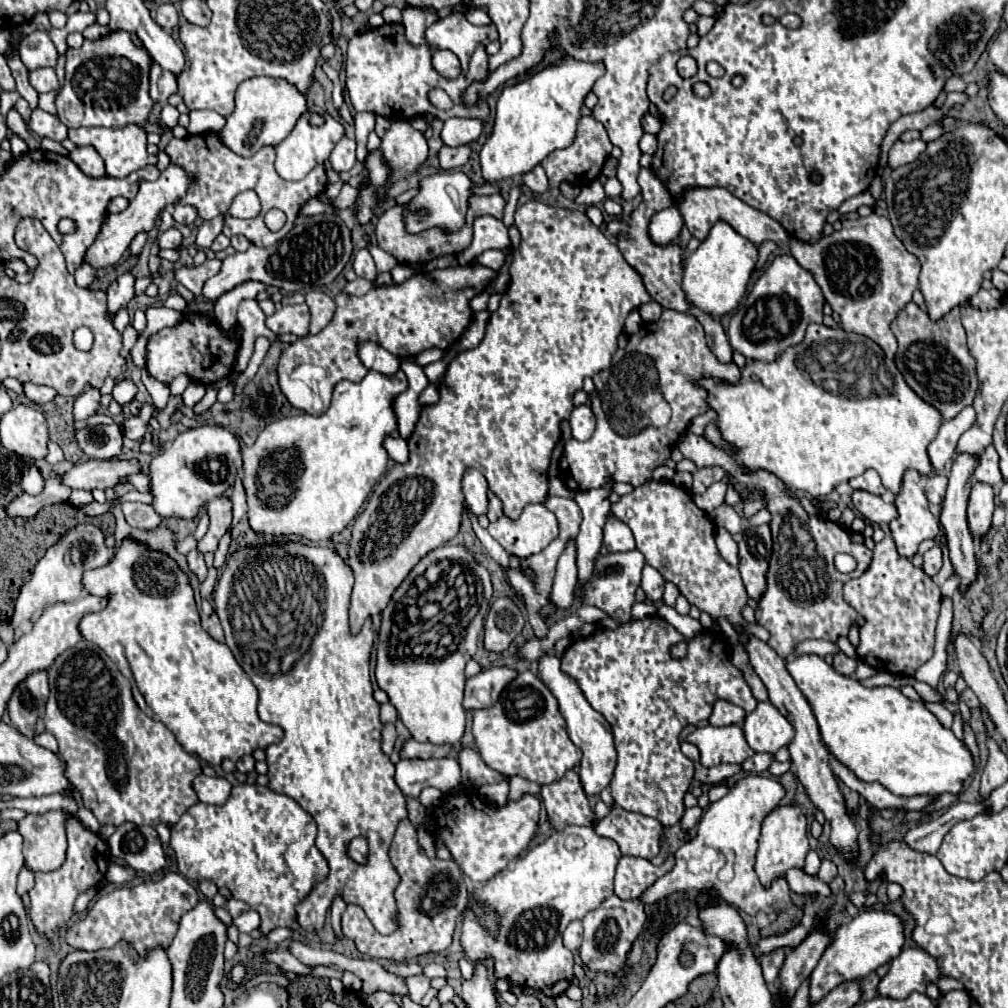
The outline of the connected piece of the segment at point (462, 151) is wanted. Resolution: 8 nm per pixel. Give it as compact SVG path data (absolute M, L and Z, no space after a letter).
M465 144L465 146L457 146L457 148L451 148L451 146L443 146L439 150L439 164L443 170L455 170L455 168L461 168L471 156L471 146Z

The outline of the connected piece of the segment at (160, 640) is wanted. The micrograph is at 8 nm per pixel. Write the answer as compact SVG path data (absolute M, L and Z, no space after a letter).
M125 540L107 568L85 572L83 584L91 594L111 596L103 612L89 614L81 620L79 630L83 638L105 650L113 662L129 664L139 692L153 710L153 718L163 722L175 734L185 752L197 754L211 766L219 766L225 758L237 762L241 756L253 754L255 748L265 750L267 746L283 740L285 732L281 726L271 726L259 720L257 688L247 672L239 666L229 646L213 640L201 628L189 578L169 556L161 552L149 552L137 542Z

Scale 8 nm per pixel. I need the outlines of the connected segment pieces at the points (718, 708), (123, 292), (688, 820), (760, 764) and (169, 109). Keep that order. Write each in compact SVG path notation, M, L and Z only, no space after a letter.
M717 700L713 706L713 714L709 716L709 724L713 726L731 726L731 724L743 726L743 720L745 720L745 710L725 700Z
M131 272L121 274L107 290L107 298L109 298L109 310L115 314L119 312L119 308L127 306L129 300L135 296L135 276Z
M695 806L695 808L687 808L685 814L683 814L683 818L681 818L681 828L683 828L683 832L691 830L691 828L699 822L701 814L703 814L703 810L701 810L699 806Z
M767 752L755 754L755 756L751 756L749 760L743 762L743 770L751 772L751 774L761 774L761 772L765 772L771 766L773 760L775 760L773 754L767 754Z
M165 106L161 112L161 120L170 129L178 125L179 110L175 106Z

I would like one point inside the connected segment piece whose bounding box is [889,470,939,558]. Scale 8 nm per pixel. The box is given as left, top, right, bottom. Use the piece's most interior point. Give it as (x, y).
(915, 523)

